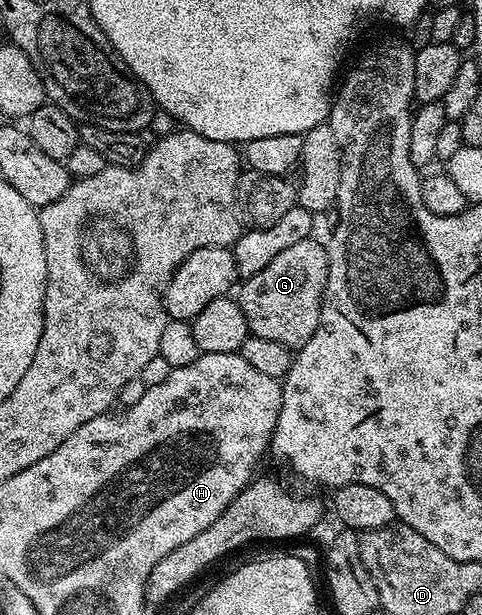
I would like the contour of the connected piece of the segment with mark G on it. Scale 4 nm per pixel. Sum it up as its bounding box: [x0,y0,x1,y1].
[237,236,327,351]

